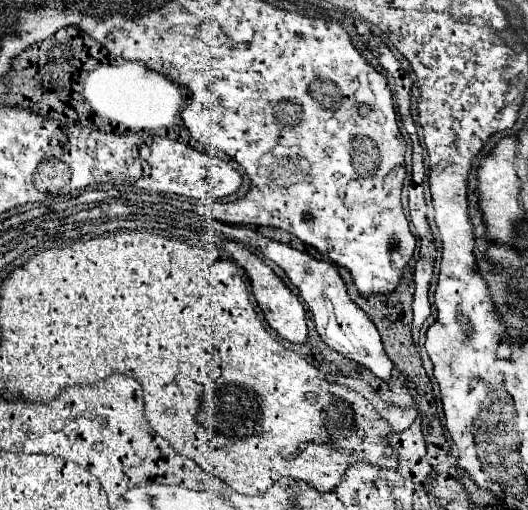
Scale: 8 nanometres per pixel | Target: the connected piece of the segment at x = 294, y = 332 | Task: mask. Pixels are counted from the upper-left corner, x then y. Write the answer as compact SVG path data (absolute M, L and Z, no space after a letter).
M224 242L222 246L224 246L224 250L228 250L228 252L234 256L234 260L246 270L246 274L248 274L248 278L250 278L250 282L252 282L252 294L254 294L256 302L260 304L260 308L262 308L262 312L264 312L264 316L266 316L270 328L276 330L276 334L278 334L280 338L284 338L284 340L290 340L290 342L294 342L294 344L306 344L306 342L308 342L306 312L304 312L300 300L296 298L296 294L274 274L272 268L268 268L268 266L266 266L258 256L254 256L250 250L238 246L236 242Z

